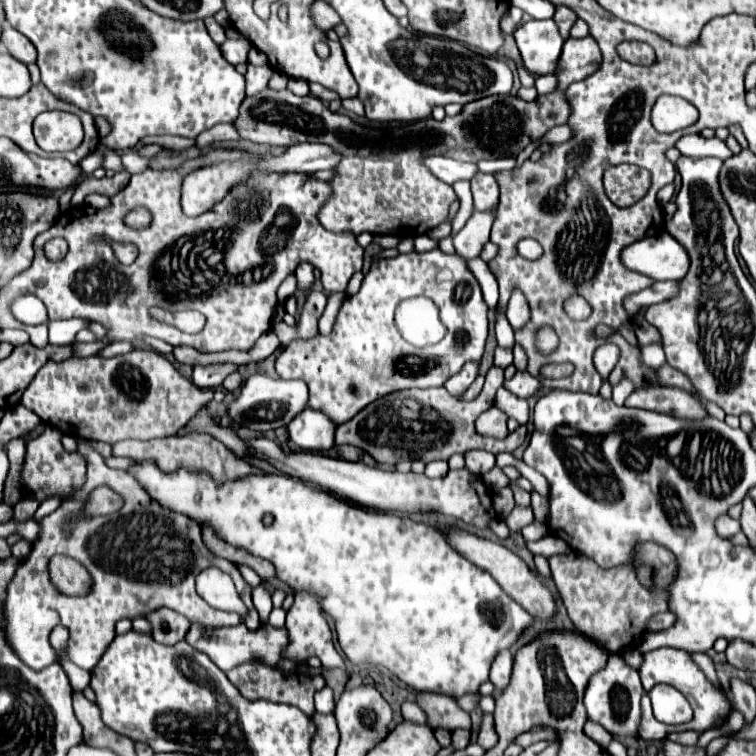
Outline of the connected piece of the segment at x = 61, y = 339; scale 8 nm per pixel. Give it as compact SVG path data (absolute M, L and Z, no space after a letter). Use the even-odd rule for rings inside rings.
M70 318L70 320L58 320L58 322L50 322L50 344L52 346L70 346L74 342L74 336L88 328L90 320L84 318Z

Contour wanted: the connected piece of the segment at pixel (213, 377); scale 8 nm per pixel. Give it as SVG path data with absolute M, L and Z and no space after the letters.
M224 364L224 366L194 366L192 368L192 384L198 386L198 388L216 388L222 384L222 380L236 372L236 366L234 364Z

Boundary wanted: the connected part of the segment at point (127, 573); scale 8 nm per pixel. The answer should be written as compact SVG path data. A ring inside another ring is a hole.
M78 440L78 454L84 456L88 466L88 480L82 488L82 496L74 504L62 504L50 516L40 520L42 534L32 544L30 554L18 564L14 578L8 584L4 598L4 632L6 642L16 656L32 670L42 670L52 662L58 662L48 636L54 626L62 624L70 632L68 658L86 672L100 662L102 654L114 640L114 624L122 618L146 616L150 608L172 608L186 616L190 622L204 626L236 626L242 622L238 614L220 612L208 606L196 592L196 576L216 566L230 574L240 598L248 606L244 624L250 630L260 628L258 612L252 604L252 586L242 578L236 564L224 558L216 558L202 540L202 526L186 514L160 506L148 490L128 472L108 468L104 456L98 454L86 440ZM98 486L110 486L124 498L124 508L112 514L86 516L84 504L90 492ZM64 554L78 560L92 576L92 588L86 596L64 596L50 580L48 562L52 556Z

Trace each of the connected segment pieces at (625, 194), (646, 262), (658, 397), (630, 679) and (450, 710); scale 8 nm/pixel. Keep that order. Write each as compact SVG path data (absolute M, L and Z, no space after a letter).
M618 164L604 172L604 190L606 196L616 206L632 206L638 202L650 188L650 174L644 168Z
M668 232L642 238L622 252L626 268L646 274L654 280L682 280L690 268L686 248Z
M666 386L638 388L626 398L626 406L670 412L674 416L706 416L706 410L696 396L686 390Z
M610 656L606 666L590 678L588 688L584 692L584 706L588 720L604 726L612 736L638 738L638 726L642 720L640 698L642 698L642 684L638 670L630 668L620 656Z
M420 692L416 704L428 714L428 726L432 728L470 728L470 714L464 712L450 694Z

